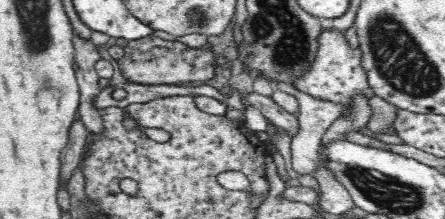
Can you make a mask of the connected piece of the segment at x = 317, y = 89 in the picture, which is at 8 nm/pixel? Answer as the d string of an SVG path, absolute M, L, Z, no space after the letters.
M327 23L318 37L318 50L316 60L313 61L309 71L294 79L294 86L298 91L306 93L315 99L324 99L333 103L341 103L345 108L343 116L350 113L351 99L355 95L364 95L367 99L374 96L371 86L367 81L367 72L363 69L361 48L351 47L345 34L337 28L331 28Z

